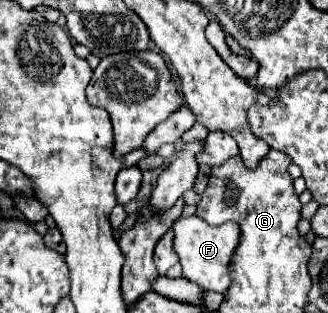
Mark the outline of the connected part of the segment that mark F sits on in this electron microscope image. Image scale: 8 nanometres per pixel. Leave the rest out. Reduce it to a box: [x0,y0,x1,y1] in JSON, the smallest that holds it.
[173,215,239,293]

